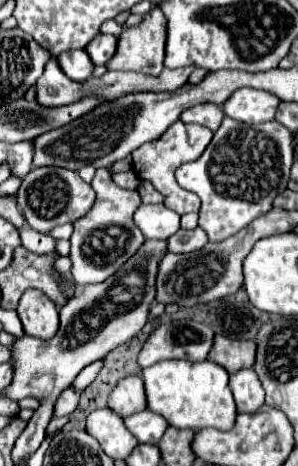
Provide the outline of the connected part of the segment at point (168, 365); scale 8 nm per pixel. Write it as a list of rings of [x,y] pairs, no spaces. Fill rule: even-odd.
[[[164,360],[150,368],[144,368],[144,386],[148,410],[166,418],[174,428],[216,428],[230,430],[236,418],[236,404],[228,388],[228,372],[206,360],[206,362],[186,362],[186,360]]]

